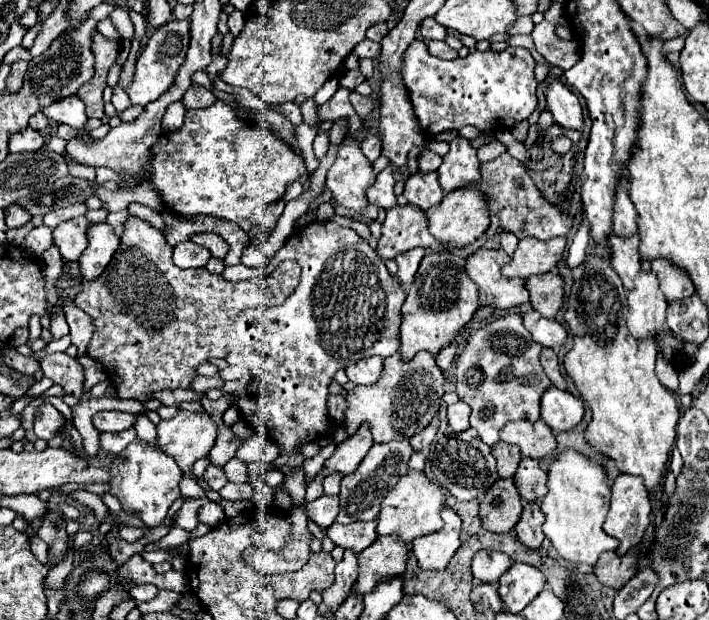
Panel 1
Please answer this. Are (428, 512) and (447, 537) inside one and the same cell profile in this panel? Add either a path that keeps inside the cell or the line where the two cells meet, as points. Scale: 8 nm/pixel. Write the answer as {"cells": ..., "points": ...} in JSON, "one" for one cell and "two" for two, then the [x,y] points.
{"cells":"two","points":[[411,545],[415,539],[443,529],[444,521],[441,517],[441,511],[445,510],[448,506]]}

